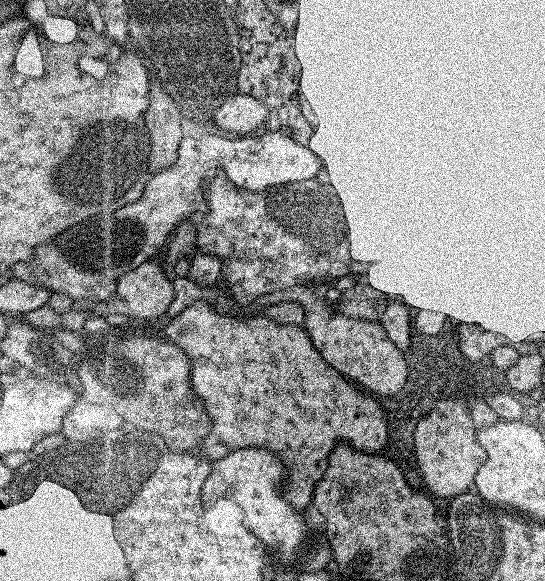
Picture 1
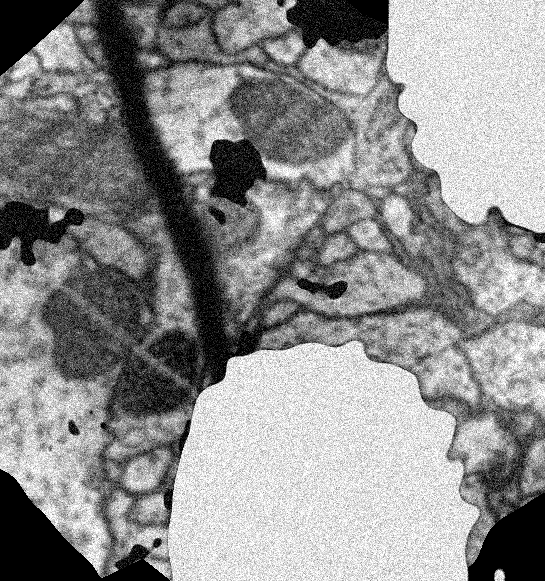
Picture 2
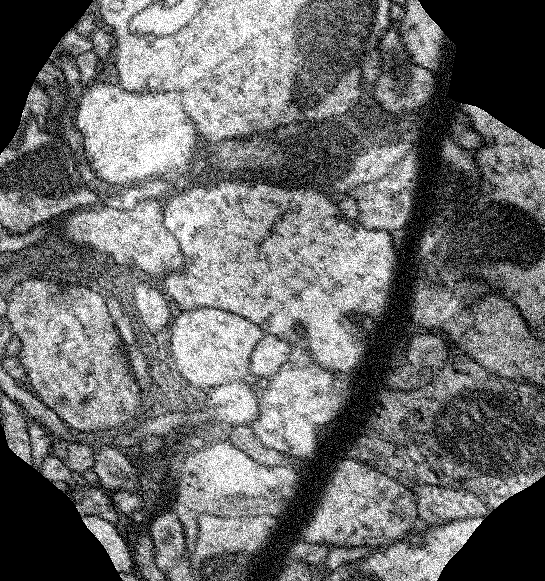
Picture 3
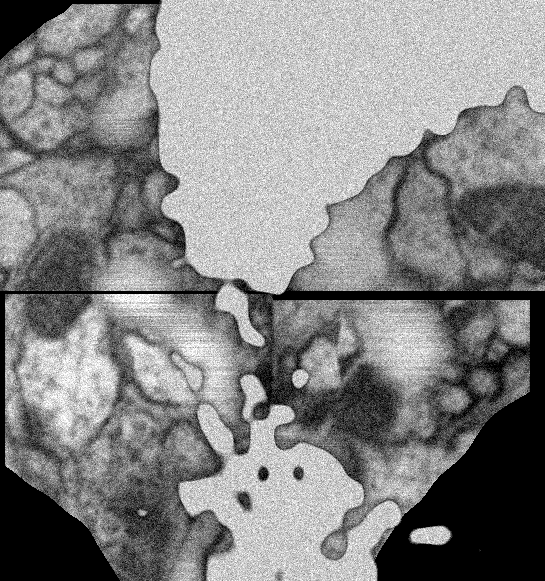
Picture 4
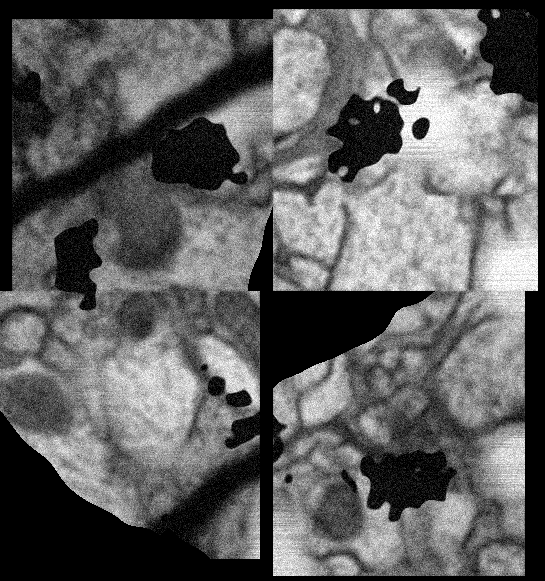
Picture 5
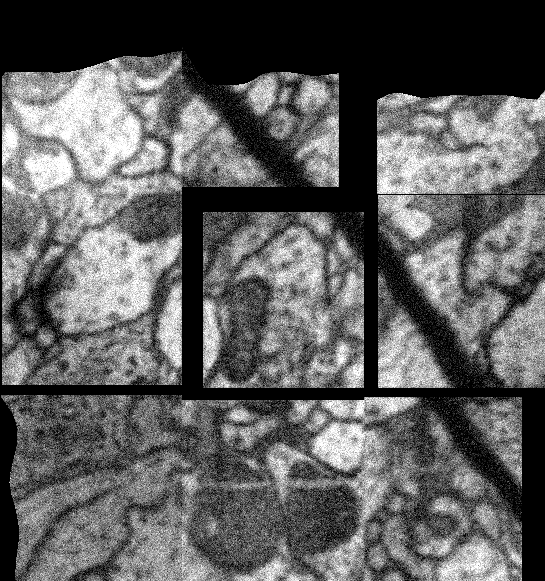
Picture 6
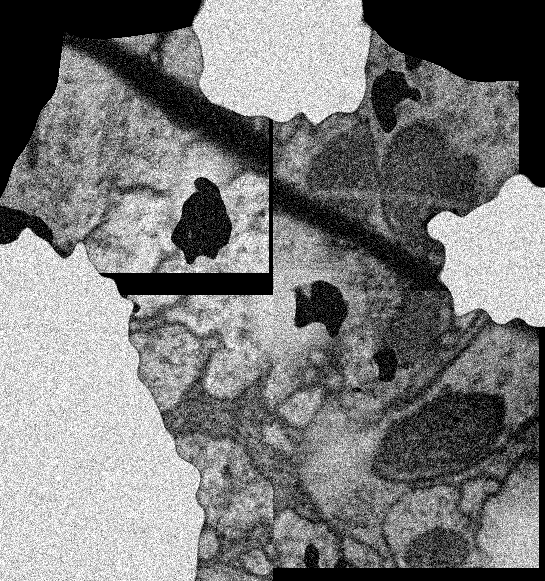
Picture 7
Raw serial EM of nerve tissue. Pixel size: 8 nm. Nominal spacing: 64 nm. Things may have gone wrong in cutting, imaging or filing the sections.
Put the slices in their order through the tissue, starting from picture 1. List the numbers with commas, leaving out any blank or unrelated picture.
1, 2, 7, 4, 6, 5, 3

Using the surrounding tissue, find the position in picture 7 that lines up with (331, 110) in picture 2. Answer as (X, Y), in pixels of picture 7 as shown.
(400, 483)

